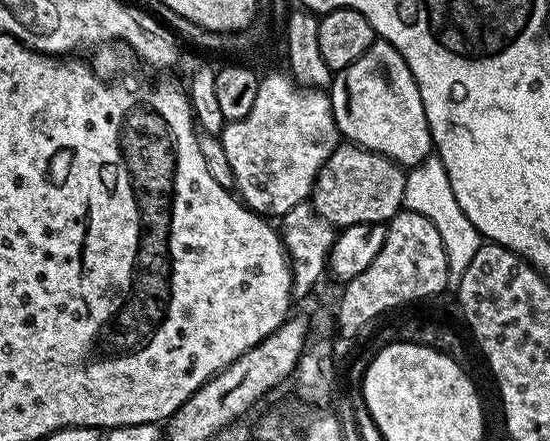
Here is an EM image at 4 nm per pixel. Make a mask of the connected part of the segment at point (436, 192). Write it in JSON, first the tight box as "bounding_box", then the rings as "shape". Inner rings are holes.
{"bounding_box":[404,153,483,288],"shape":[[[435,153],[429,154],[419,165],[408,168],[405,176],[404,210],[423,213],[435,229],[439,229],[439,237],[443,240],[443,249],[447,253],[447,273],[449,287],[457,288],[461,283],[463,273],[467,273],[467,265],[475,258],[475,253],[481,248],[483,237],[471,225],[467,213],[459,209],[459,201],[455,201],[455,193],[451,193],[451,181],[447,177],[447,169],[443,161]]]}

